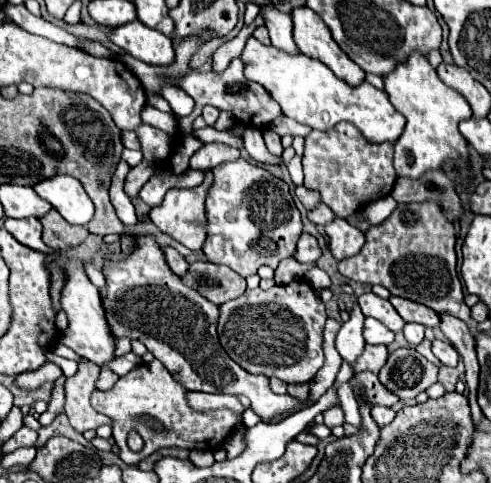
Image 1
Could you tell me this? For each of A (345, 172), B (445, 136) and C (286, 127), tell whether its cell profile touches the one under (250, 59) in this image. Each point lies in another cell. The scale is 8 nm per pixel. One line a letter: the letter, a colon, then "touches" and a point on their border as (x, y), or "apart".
A: touches (357, 130)
B: touches (399, 112)
C: touches (297, 121)

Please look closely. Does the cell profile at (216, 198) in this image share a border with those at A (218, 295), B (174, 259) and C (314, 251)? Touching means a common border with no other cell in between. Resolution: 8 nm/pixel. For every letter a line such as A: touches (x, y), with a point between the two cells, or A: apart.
A: touches (227, 266)
B: apart
C: touches (296, 244)

